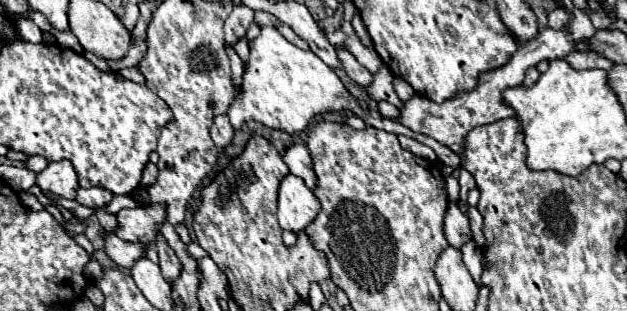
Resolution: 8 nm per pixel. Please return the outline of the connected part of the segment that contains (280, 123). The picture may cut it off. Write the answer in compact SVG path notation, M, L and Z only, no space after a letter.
M261 28L261 34L249 42L249 62L243 64L243 82L237 86L237 94L227 110L229 122L233 128L241 128L241 124L249 120L257 120L267 128L285 130L289 134L303 132L309 120L323 112L339 112L339 110L355 110L355 98L343 88L339 76L329 68L323 60L319 60L313 52L305 52L291 42L287 42L275 28Z

